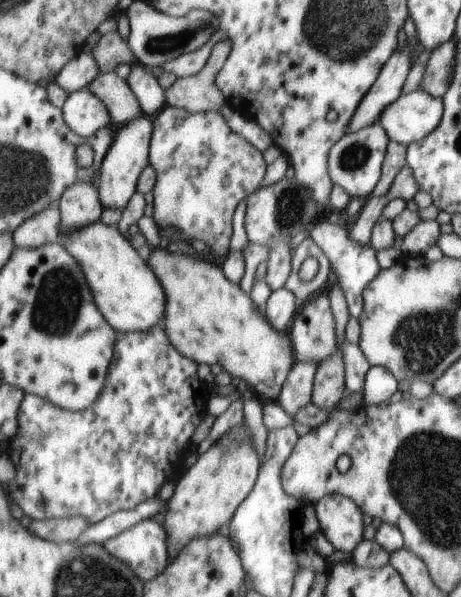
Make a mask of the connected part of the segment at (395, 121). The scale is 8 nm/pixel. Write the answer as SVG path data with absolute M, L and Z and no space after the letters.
M418 89L406 96L400 95L382 110L377 121L386 130L390 141L408 147L430 136L439 127L442 118L443 99Z

